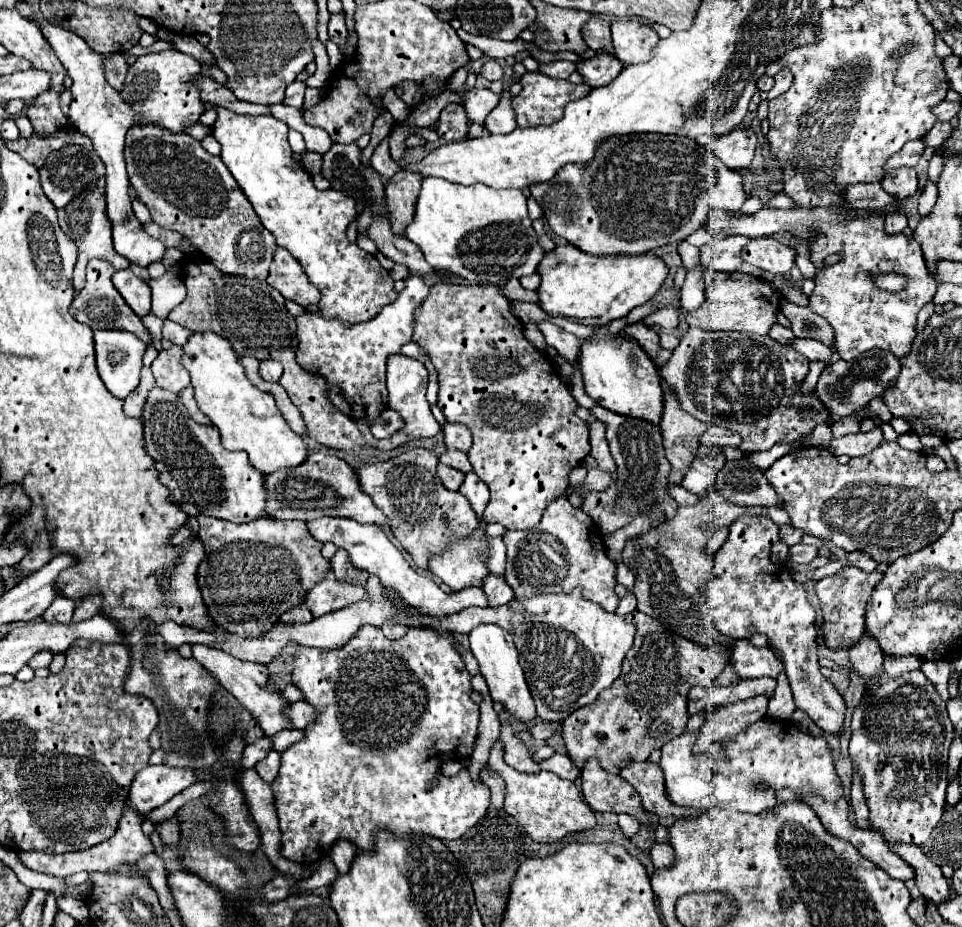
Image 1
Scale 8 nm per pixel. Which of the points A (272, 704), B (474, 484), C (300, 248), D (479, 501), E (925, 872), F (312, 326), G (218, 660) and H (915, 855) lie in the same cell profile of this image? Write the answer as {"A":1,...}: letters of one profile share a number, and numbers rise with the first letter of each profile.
{"A":1,"B":2,"C":3,"D":2,"E":4,"F":5,"G":1,"H":4}

